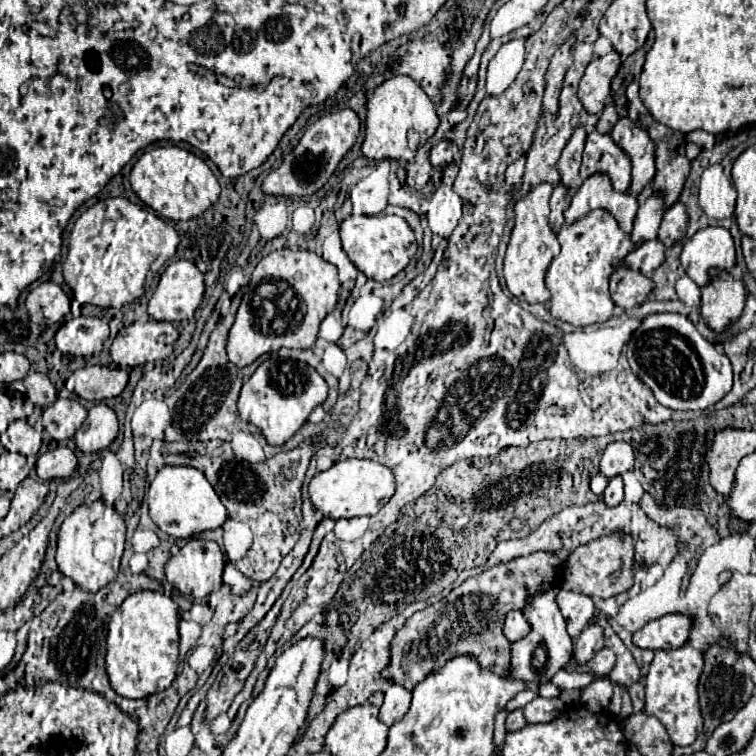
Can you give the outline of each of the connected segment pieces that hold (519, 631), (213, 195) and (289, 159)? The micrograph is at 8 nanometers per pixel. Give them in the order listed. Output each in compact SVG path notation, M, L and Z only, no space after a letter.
M512 610L508 612L506 616L506 622L504 622L504 636L510 640L510 642L516 642L520 640L522 636L526 636L530 630L528 622L524 620L524 614L520 610Z
M162 146L146 150L132 168L130 184L146 206L150 206L156 214L170 218L174 222L200 216L204 210L216 204L220 196L220 184L212 174L212 170L208 168L208 164L196 154L178 146Z
M350 108L321 116L320 120L316 120L304 132L298 146L284 158L280 168L266 176L262 190L274 196L308 196L318 192L334 174L344 154L354 146L354 142L358 140L358 134L360 134L360 118Z

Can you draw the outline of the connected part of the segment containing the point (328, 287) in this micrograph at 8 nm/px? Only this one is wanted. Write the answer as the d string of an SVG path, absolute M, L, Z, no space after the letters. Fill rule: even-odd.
M282 248L264 256L242 298L234 326L228 334L228 358L238 368L252 364L266 352L280 348L310 348L316 342L320 322L338 302L338 270L310 250ZM290 288L290 290L288 290Z

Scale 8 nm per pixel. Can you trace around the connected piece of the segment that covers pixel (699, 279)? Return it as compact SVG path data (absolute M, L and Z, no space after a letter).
M708 226L684 242L680 262L698 286L708 286L712 268L730 272L736 264L734 240L726 228Z

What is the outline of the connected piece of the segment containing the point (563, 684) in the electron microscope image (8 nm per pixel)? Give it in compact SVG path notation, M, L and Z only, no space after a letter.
M560 670L552 676L552 684L558 686L560 690L572 690L572 688L584 688L588 686L590 682L594 680L594 676L588 672L588 674L582 674L582 672L568 672L568 670Z

